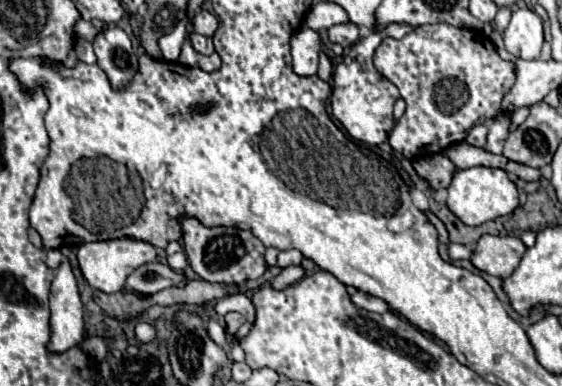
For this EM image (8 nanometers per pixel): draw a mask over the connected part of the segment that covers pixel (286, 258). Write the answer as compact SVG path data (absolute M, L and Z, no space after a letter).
M282 250L278 254L278 266L280 268L286 268L286 266L292 266L292 264L300 264L302 262L302 252L298 250Z

